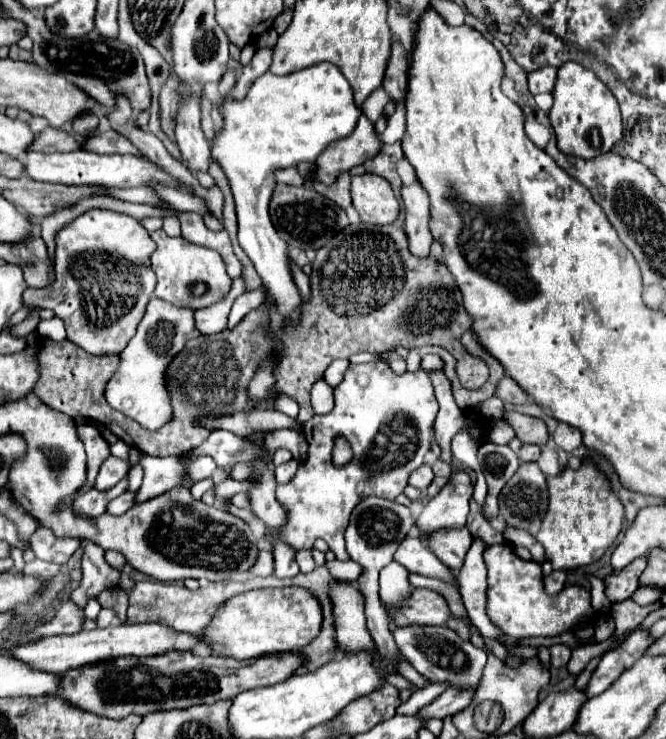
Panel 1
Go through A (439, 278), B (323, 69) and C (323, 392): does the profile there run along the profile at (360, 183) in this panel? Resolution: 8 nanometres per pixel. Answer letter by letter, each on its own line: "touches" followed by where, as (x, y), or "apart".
A: touches (376, 225)
B: apart
C: apart

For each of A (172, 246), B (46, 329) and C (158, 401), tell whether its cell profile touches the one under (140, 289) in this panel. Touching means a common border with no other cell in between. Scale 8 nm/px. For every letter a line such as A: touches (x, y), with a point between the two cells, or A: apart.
A: touches (149, 262)
B: touches (63, 324)
C: touches (137, 325)

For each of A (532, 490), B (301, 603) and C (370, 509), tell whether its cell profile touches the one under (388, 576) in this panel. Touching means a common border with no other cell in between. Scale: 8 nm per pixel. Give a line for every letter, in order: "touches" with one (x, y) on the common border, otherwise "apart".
A: apart
B: apart
C: touches (378, 584)

